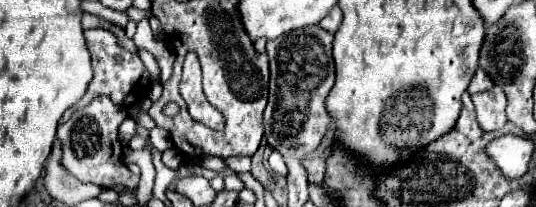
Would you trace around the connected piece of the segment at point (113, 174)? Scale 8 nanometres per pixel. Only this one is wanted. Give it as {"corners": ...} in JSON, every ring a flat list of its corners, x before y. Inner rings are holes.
{"corners":[[96,97,88,107,78,109,72,117,58,127,58,139,62,143,62,165,70,175,82,183,94,183,100,187,126,185,136,189,140,183,138,175,132,175,122,163,122,145,118,141,118,127,126,119,126,109,114,107,108,97]]}

